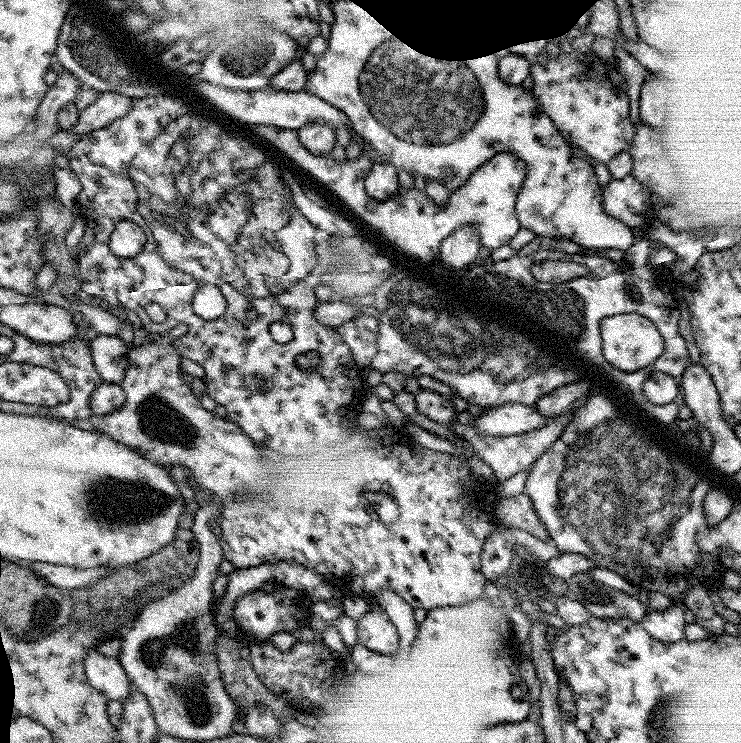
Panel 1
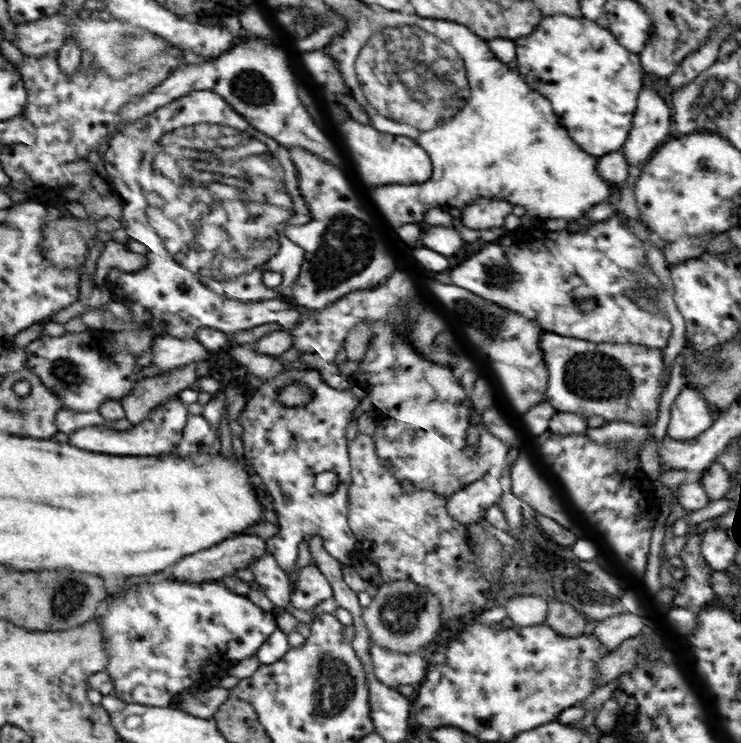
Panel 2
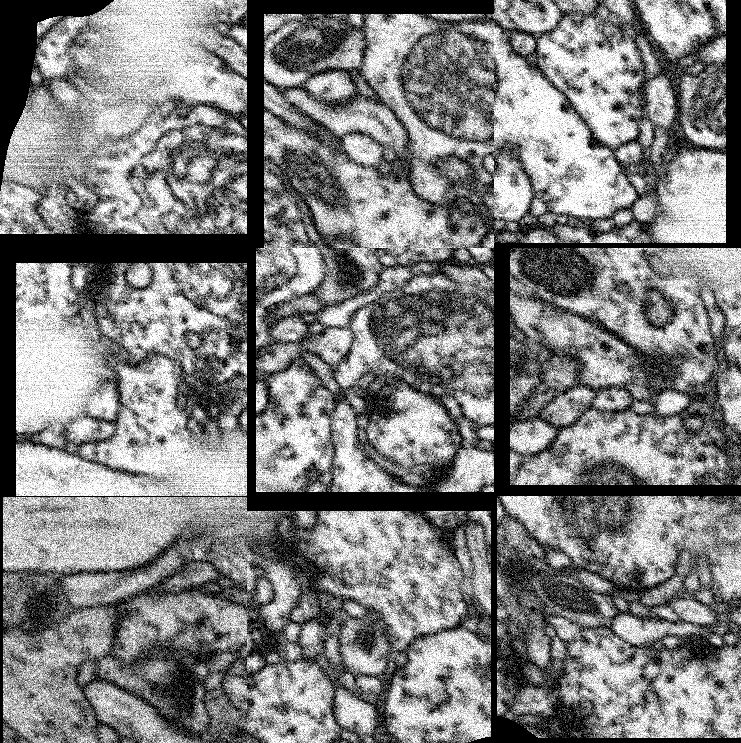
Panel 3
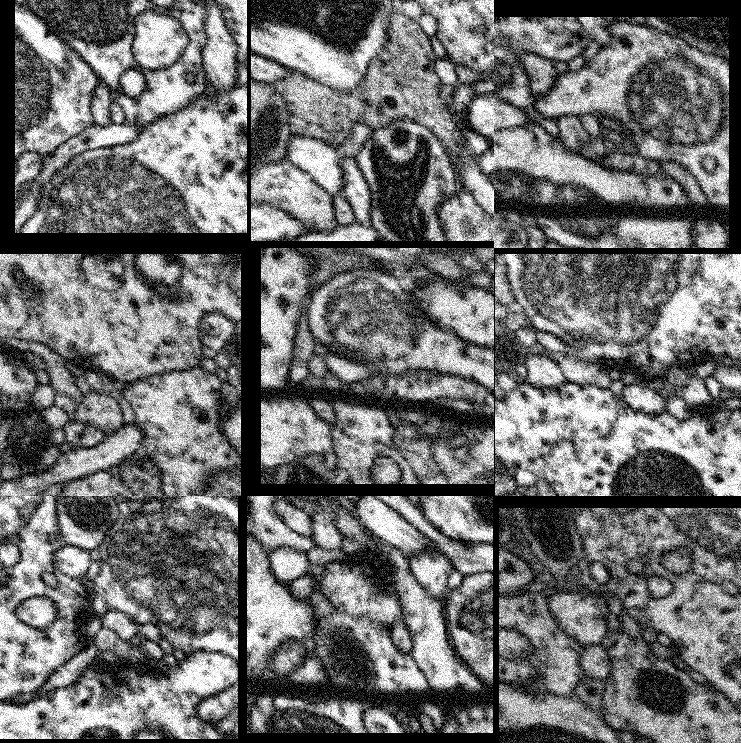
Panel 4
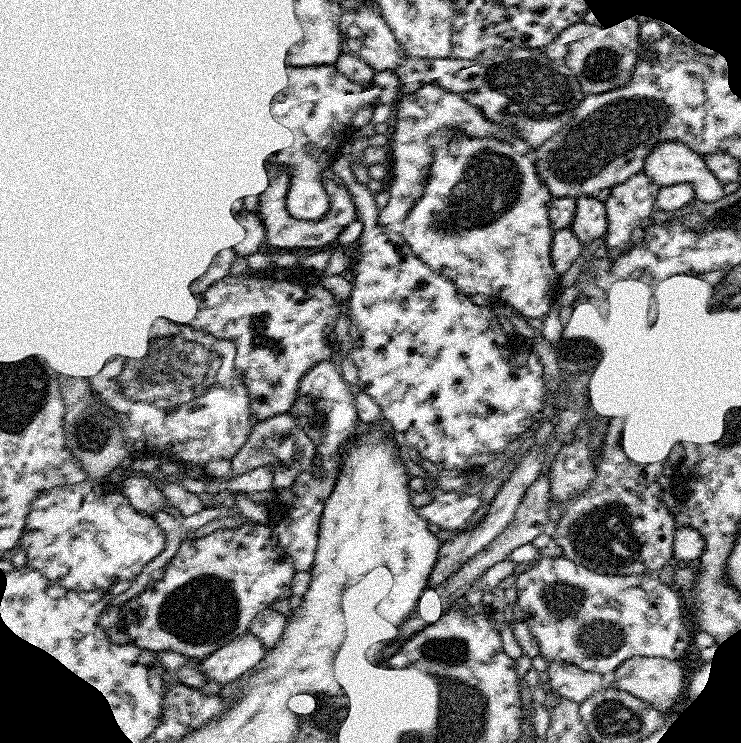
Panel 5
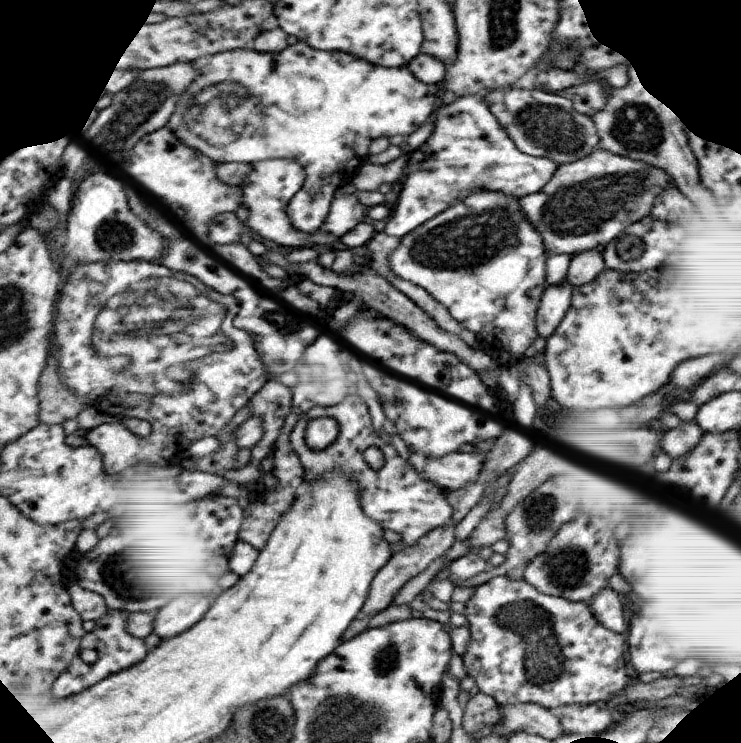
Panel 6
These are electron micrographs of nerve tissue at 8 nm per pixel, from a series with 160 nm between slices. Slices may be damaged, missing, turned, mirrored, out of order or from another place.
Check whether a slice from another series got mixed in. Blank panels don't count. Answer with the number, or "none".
none

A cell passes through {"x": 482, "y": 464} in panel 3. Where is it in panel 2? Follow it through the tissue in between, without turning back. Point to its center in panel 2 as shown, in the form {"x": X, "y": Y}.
{"x": 469, "y": 504}

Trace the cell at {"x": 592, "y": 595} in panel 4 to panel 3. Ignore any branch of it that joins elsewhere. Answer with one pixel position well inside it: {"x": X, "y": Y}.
{"x": 104, "y": 403}

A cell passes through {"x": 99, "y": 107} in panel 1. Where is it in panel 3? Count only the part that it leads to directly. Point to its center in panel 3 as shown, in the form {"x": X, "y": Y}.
{"x": 121, "y": 121}

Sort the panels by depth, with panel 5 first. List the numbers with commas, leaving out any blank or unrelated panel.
5, 6, 2, 3, 1, 4

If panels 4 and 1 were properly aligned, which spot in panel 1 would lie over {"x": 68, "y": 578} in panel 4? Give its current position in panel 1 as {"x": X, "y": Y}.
{"x": 351, "y": 330}

